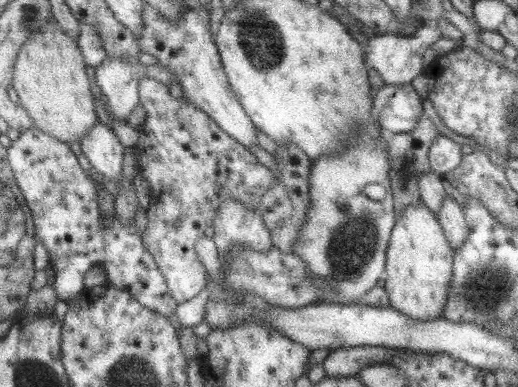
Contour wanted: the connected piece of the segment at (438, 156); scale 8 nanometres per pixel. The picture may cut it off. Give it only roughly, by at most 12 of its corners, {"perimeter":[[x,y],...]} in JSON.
{"perimeter":[[443,135],[430,141],[428,160],[440,176],[462,160],[459,144]]}

